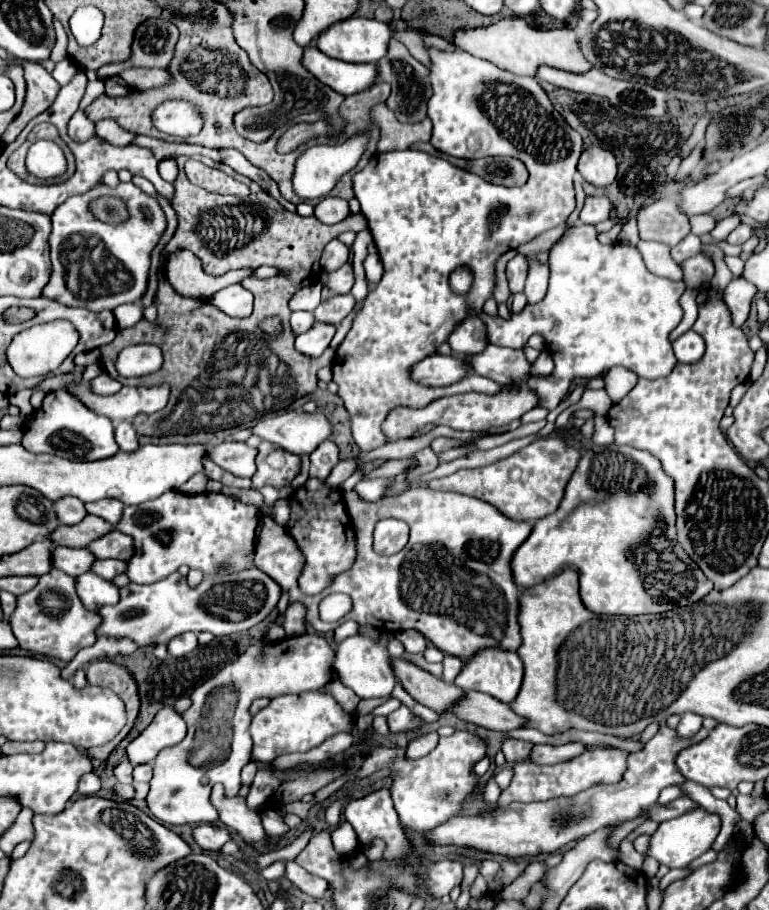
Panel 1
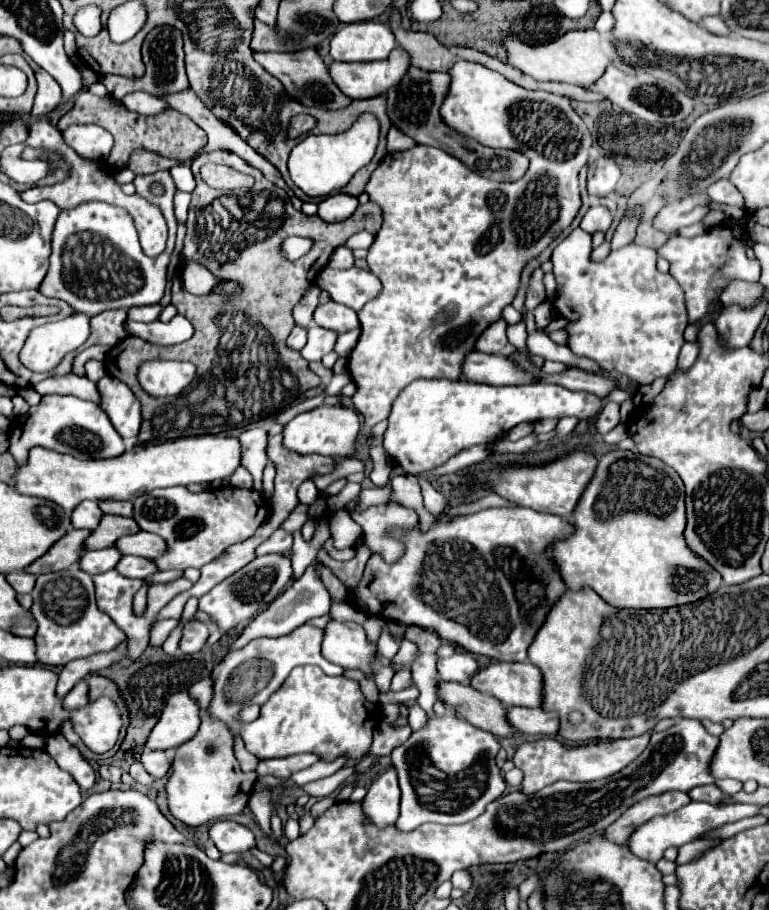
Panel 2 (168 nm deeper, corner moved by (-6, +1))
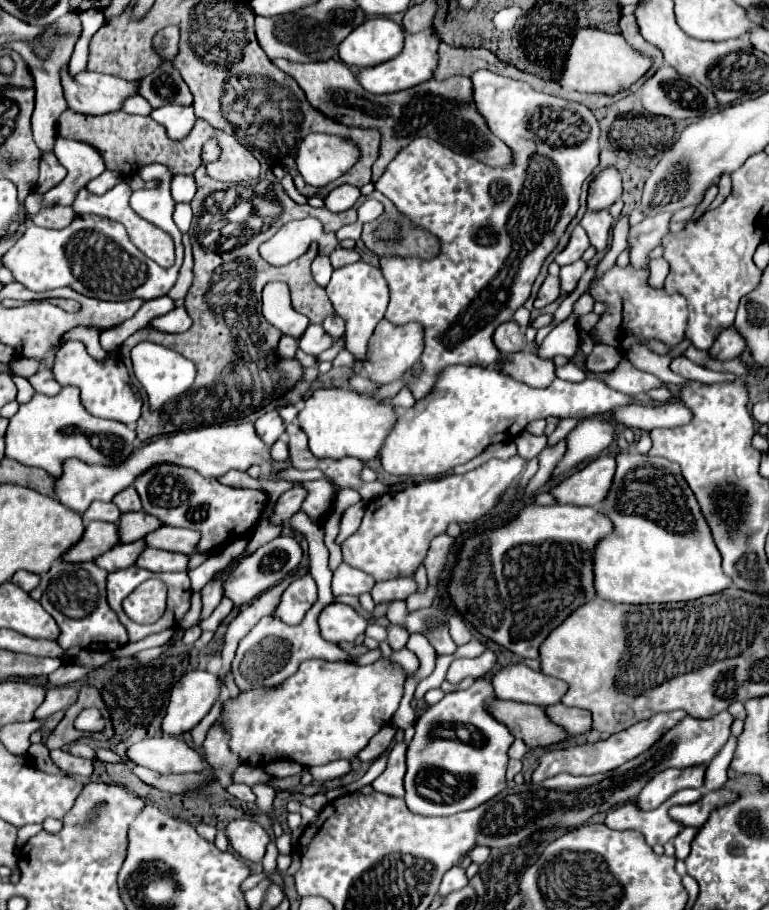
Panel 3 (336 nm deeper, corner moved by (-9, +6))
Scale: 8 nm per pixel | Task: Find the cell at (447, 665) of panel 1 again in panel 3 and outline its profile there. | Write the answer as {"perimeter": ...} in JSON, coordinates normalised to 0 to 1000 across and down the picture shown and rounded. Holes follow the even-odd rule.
{"perimeter":[[[632,714],[622,723],[593,723],[580,741],[580,749],[598,752],[603,745],[627,745],[640,736],[645,730],[645,719],[640,714]]]}

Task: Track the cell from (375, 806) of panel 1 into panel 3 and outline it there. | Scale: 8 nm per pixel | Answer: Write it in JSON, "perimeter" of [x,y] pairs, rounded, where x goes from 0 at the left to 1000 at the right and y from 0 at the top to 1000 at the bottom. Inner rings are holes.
{"perimeter":[[[515,815],[505,829],[502,846],[484,859],[484,866],[505,875],[525,875],[525,851],[528,851],[528,822],[531,818]]]}

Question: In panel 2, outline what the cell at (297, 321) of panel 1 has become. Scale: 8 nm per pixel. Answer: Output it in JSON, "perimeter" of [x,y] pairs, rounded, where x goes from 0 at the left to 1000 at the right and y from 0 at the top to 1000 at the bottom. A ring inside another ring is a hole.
{"perimeter":[[[384,357],[381,364],[378,364],[378,368],[373,370],[373,379],[378,384],[384,384],[384,386],[391,386],[394,379],[397,379],[397,375],[399,375],[399,362],[394,362],[391,357]]]}

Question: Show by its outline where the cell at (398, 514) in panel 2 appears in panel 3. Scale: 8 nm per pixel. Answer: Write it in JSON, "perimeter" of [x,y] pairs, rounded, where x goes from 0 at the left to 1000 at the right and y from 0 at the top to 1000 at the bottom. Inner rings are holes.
{"perimeter":[[[674,499],[661,503],[661,505],[640,503],[632,510],[622,512],[619,516],[606,519],[601,523],[585,521],[585,523],[575,523],[575,525],[551,527],[551,530],[536,534],[536,536],[520,538],[520,541],[512,541],[512,543],[499,543],[499,545],[484,549],[476,556],[468,580],[458,589],[453,589],[445,598],[447,618],[458,624],[466,624],[466,626],[486,633],[489,640],[499,640],[499,637],[510,637],[510,635],[520,635],[520,633],[538,633],[544,622],[549,620],[549,615],[557,609],[559,596],[570,587],[577,587],[585,576],[616,576],[624,569],[635,567],[650,554],[655,538],[674,527],[676,519],[681,516],[681,510],[684,510],[684,505]]]}

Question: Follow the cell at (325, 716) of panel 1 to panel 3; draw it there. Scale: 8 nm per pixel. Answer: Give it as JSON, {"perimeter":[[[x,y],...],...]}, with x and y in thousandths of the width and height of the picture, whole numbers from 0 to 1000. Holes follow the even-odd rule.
{"perimeter":[[[494,723],[486,730],[466,732],[458,727],[427,727],[427,725],[398,725],[377,747],[349,756],[315,758],[307,767],[294,767],[289,774],[286,793],[299,809],[299,824],[309,829],[312,840],[341,842],[354,835],[380,835],[398,844],[427,840],[434,835],[466,835],[466,826],[481,815],[497,798],[507,796],[518,774],[525,765],[529,742],[523,732]]]}

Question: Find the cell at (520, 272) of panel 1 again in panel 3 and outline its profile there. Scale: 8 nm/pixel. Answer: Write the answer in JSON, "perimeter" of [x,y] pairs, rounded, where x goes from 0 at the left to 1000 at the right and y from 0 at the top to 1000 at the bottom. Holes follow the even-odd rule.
{"perimeter":[[[713,303],[694,330],[694,338],[707,338],[713,336],[715,332],[720,332],[723,327],[728,325],[728,305],[720,305],[720,303]]]}

